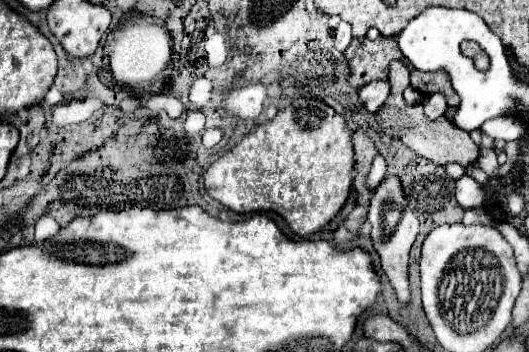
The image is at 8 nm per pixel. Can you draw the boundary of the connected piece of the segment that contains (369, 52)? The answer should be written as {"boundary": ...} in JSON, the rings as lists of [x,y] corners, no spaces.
{"boundary":[[[396,35],[378,37],[376,41],[354,39],[352,45],[346,49],[346,59],[352,71],[350,85],[356,89],[370,81],[388,79],[388,65],[392,61],[408,63],[408,59],[396,47]]]}

